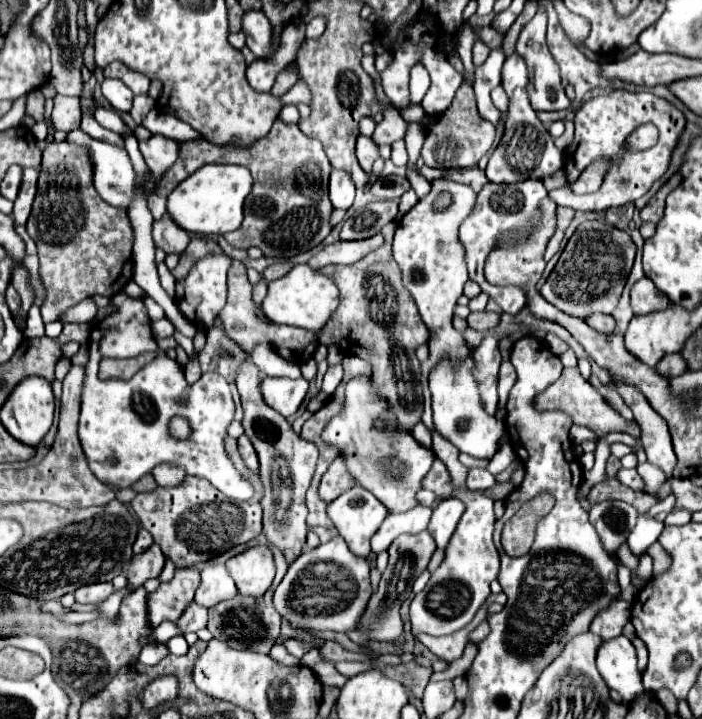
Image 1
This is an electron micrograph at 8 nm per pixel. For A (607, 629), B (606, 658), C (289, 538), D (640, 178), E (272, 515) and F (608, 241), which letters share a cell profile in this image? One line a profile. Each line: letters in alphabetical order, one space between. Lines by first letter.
A
B
C E
D
F

